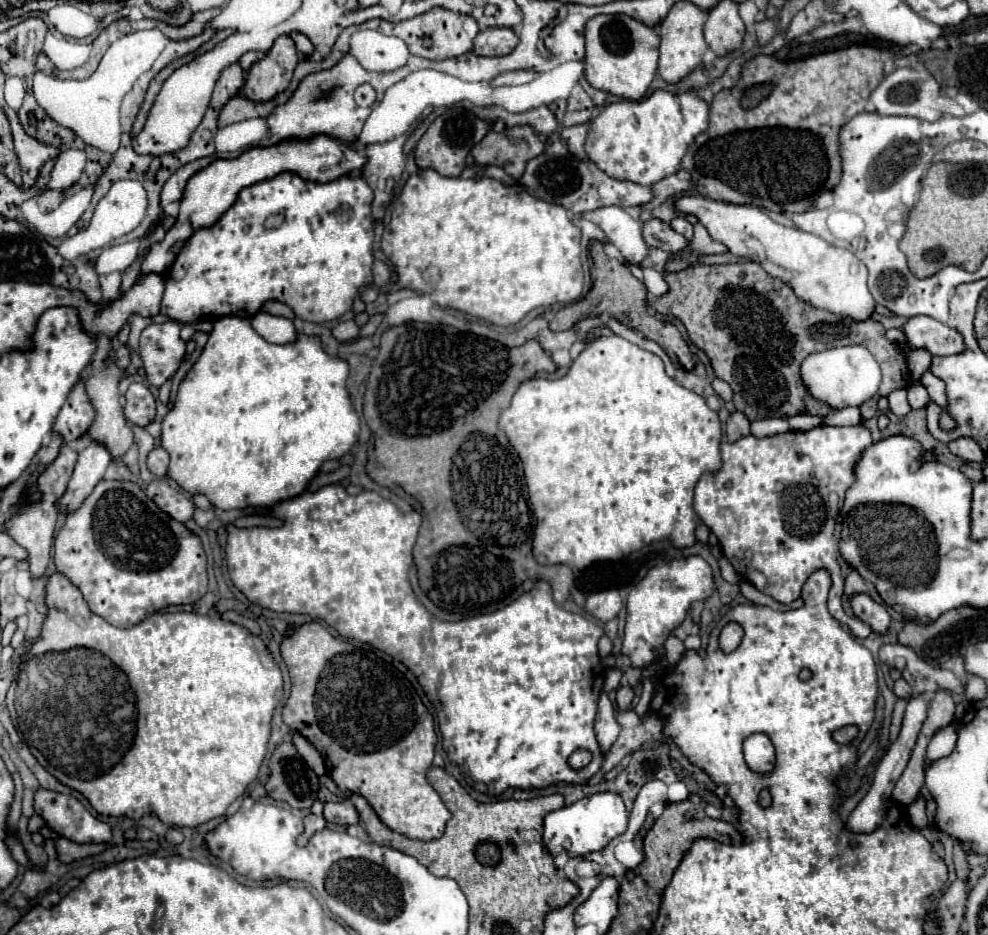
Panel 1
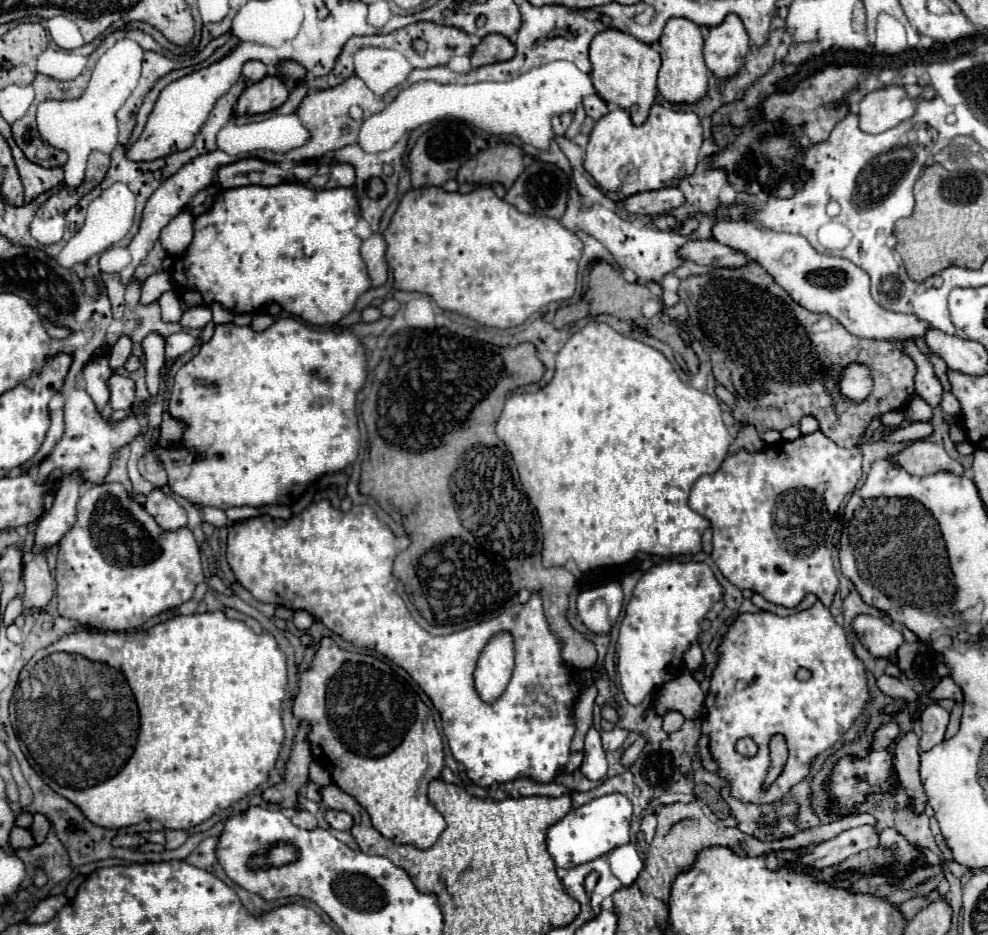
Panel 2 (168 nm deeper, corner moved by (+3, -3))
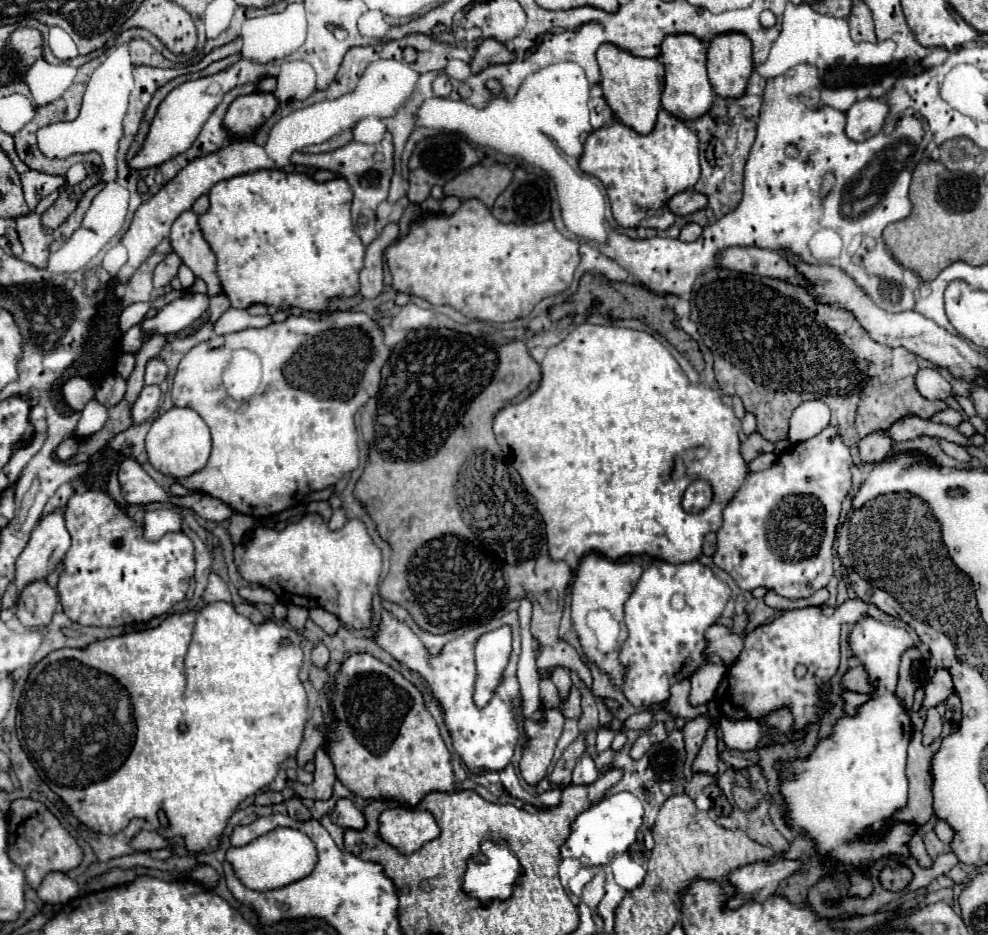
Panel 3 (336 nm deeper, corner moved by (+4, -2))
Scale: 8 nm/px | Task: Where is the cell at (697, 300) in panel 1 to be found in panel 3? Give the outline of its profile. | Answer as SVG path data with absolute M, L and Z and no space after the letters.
M712 268L710 272L702 274L694 284L690 296L690 320L698 324L702 342L712 350L714 374L720 390L724 394L734 394L742 398L746 412L756 416L758 432L770 442L778 442L788 436L790 414L806 400L822 400L828 404L832 412L830 424L838 428L838 434L848 448L856 446L858 438L862 440L874 430L890 428L906 414L930 418L934 412L938 412L938 406L940 410L946 408L944 402L930 402L922 398L916 390L914 374L918 372L918 362L912 352L908 352L906 348L892 348L890 366L890 348L870 340L864 328L856 324L852 314L844 312L840 306L814 302L802 290L802 286L794 286L786 280L740 274L726 268Z

